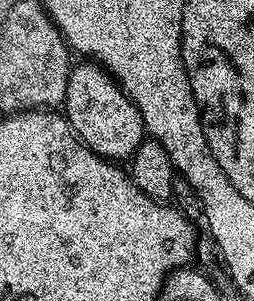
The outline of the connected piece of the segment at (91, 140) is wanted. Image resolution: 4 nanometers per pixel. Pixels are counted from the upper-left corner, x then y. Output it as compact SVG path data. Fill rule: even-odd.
M81 62L67 82L63 115L83 144L104 160L128 161L147 138L139 110L117 81L96 62Z

